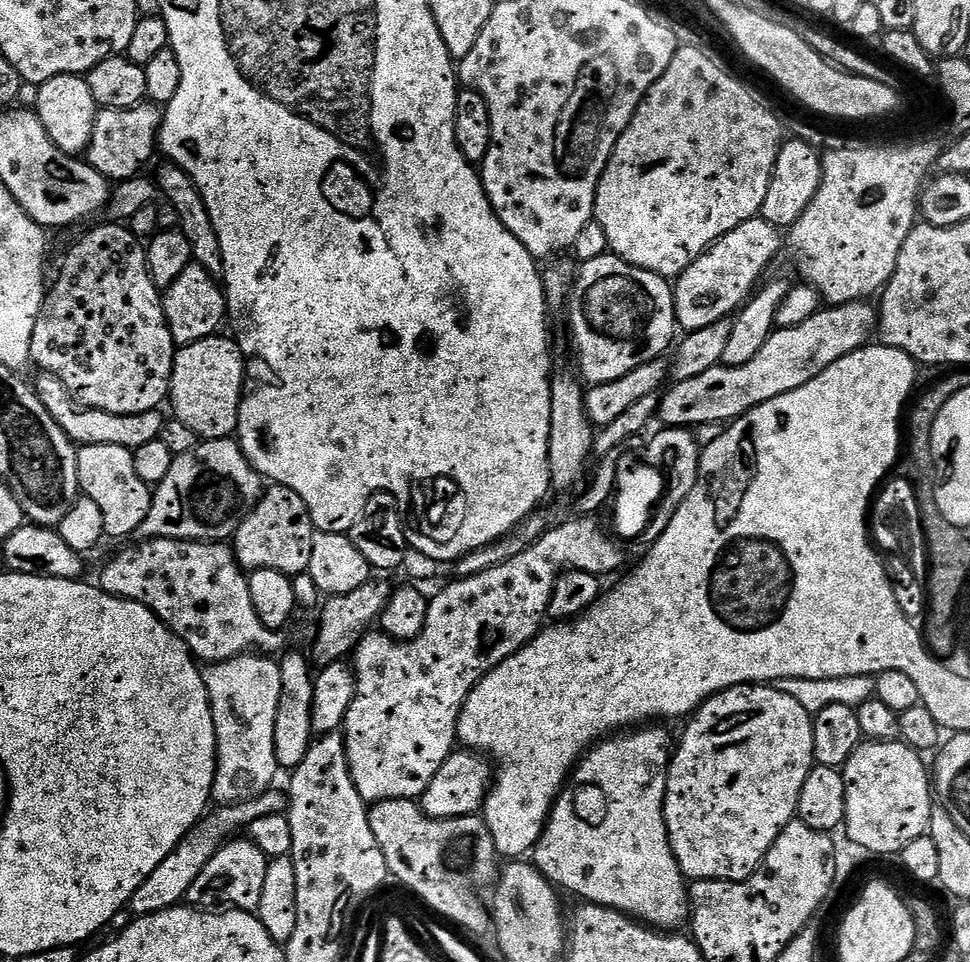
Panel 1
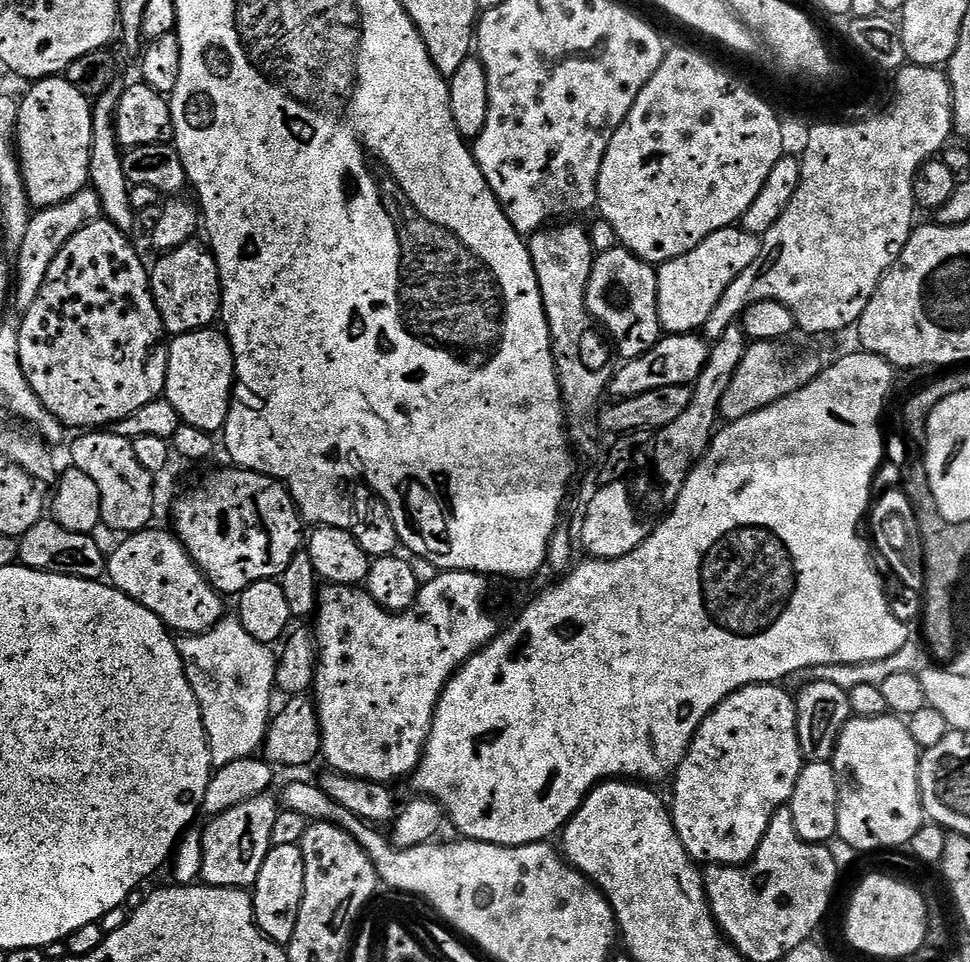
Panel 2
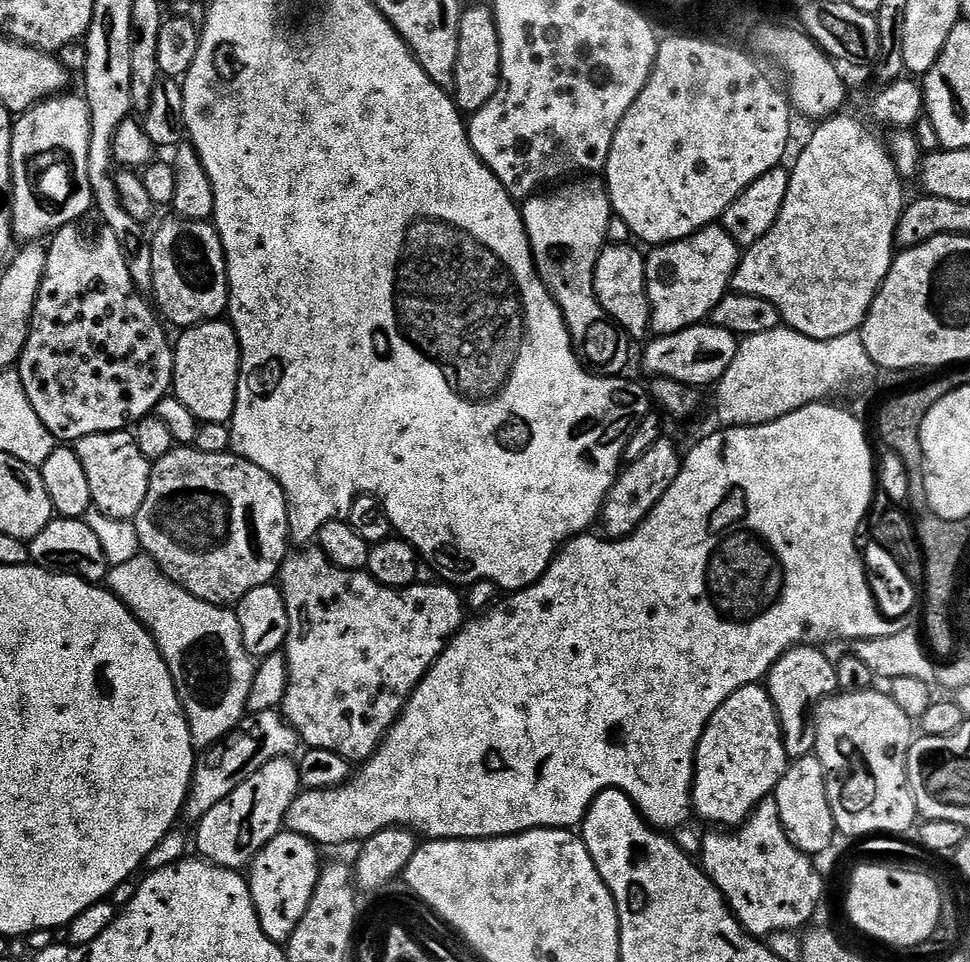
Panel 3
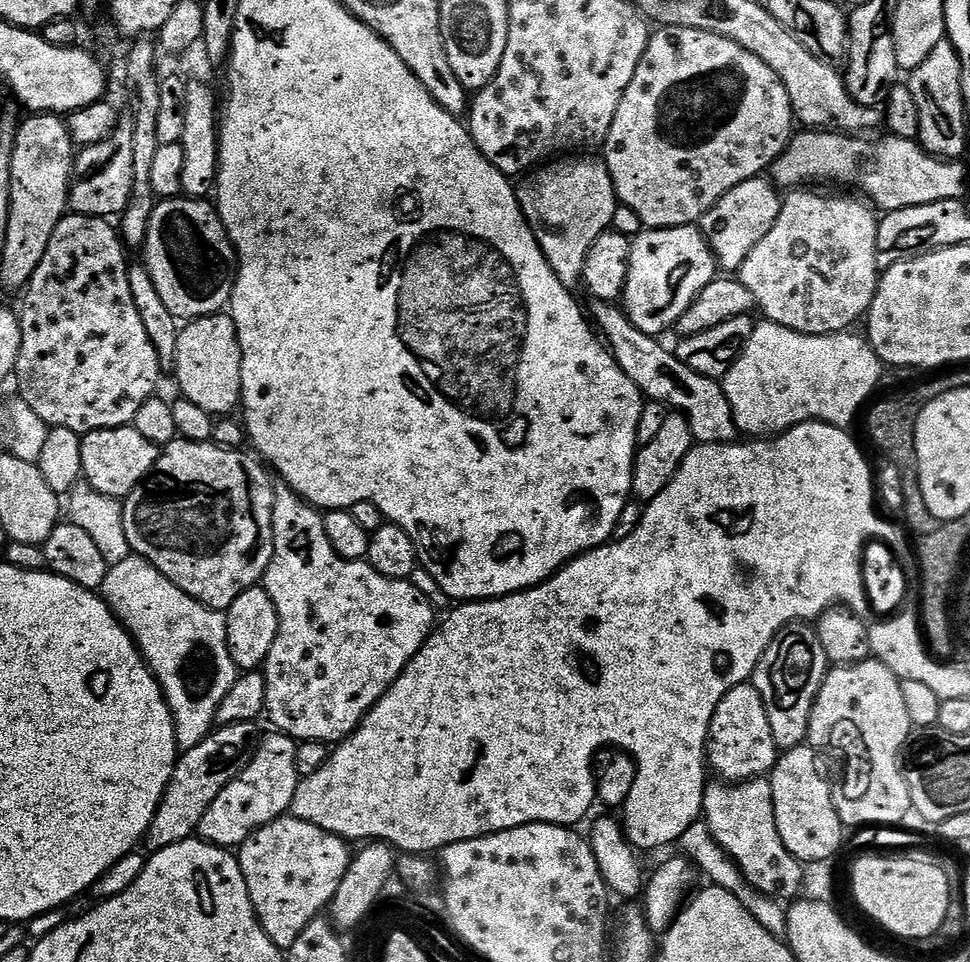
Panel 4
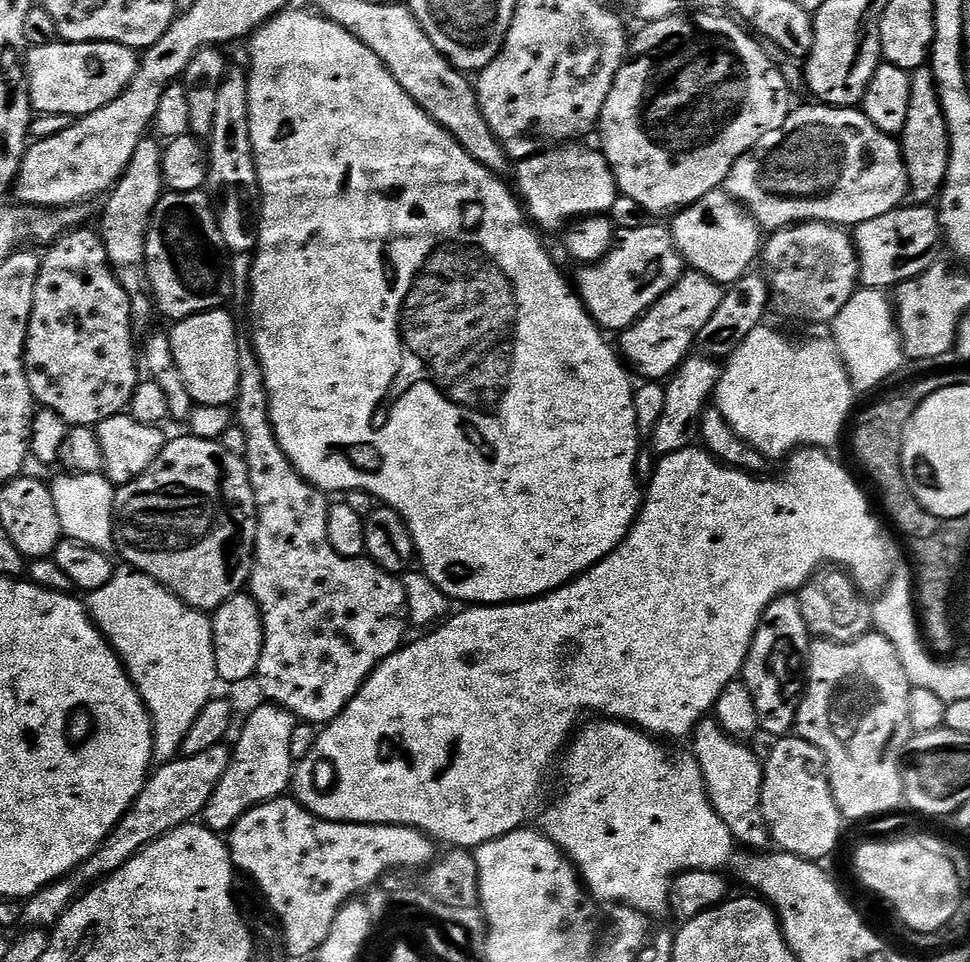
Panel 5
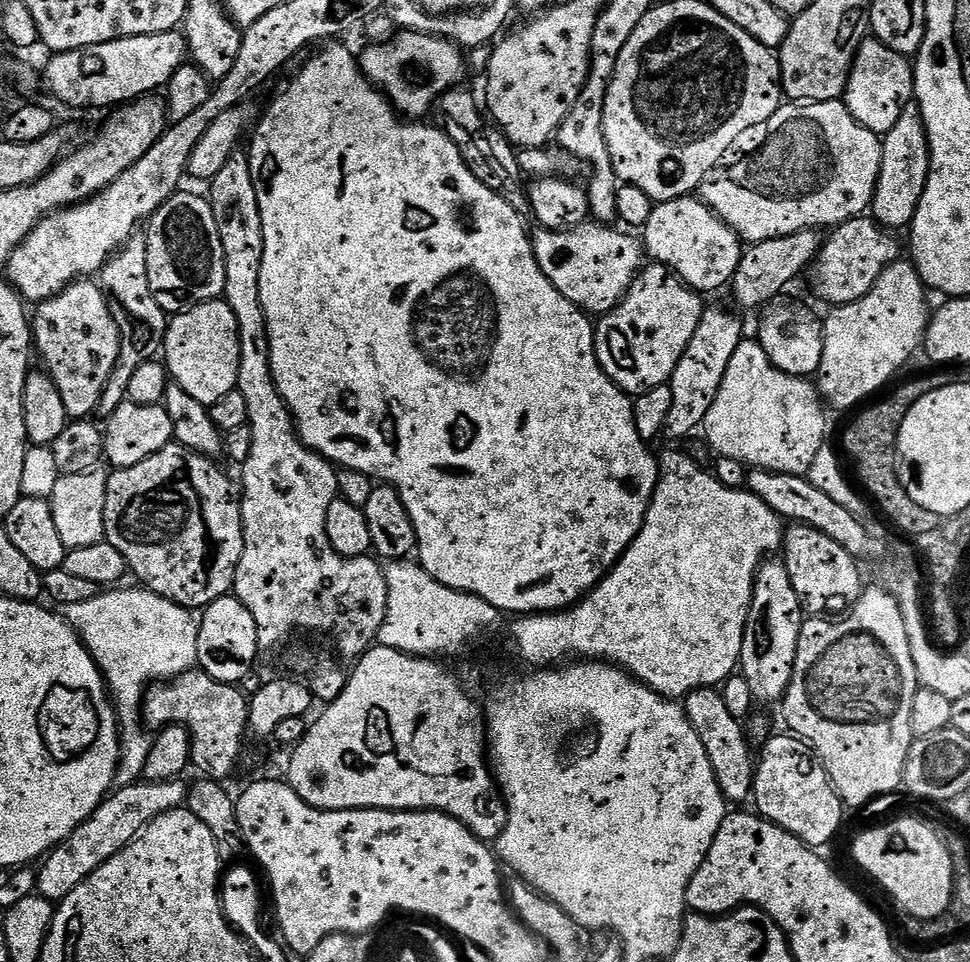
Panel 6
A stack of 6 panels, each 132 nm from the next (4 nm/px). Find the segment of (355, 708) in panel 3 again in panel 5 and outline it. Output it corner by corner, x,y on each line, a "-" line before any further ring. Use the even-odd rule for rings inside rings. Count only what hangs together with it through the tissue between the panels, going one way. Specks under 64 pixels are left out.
241,343
238,354
238,370
240,371
240,381
238,382
238,394
234,401
234,420
242,430
242,434
246,434
244,459
248,461
250,486
254,490
254,498
256,499
256,559
252,561
250,595
256,601
256,605
260,607
260,617
264,623
264,645
254,680
255,683
260,683
260,692
264,695
263,699
267,703
285,708
287,712
296,717
297,721
323,726
329,724
334,718
338,718
338,714
342,714
342,710
346,710
346,706
354,698
354,694
358,694
358,690
362,690
362,686
368,681
372,671
383,660
390,658
390,654
394,654
405,643
404,631
408,628
408,596
404,593
403,586
396,581
399,579
393,573
387,572
385,568
379,568
367,558
359,560
342,558
334,550
334,546
330,546
330,538
326,534
326,522
330,507
329,497
319,488
314,487
309,480
301,478
298,470
290,462
290,458
286,458
282,446
277,442
272,429
272,419
268,413
268,391
262,374
262,366
251,343

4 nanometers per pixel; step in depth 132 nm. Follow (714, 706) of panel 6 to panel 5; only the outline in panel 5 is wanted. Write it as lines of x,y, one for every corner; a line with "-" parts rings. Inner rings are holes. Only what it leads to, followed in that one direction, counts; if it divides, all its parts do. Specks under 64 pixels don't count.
705,718
696,725
695,730
692,731
690,743
692,743
690,745
690,751
700,764
702,778
706,782
708,800
714,806
718,818
722,818
722,822
726,822
733,841
737,845
745,844
748,850
767,849
770,844
770,837
768,828
764,824
764,815
762,814
762,806
760,805
762,782
764,781
764,766
761,757
756,757
744,745
747,743
741,742
737,737
731,736
730,734
726,734
726,730
722,730
722,726
714,718

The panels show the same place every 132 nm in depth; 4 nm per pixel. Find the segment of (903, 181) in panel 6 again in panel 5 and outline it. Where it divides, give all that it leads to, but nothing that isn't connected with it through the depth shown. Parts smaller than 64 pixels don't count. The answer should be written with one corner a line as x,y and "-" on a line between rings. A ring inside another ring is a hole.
931,67
917,68
911,73
910,110
906,110
906,126
898,137
900,152
908,174
910,196
917,205
928,206
939,197
950,162
950,138
944,111
940,105
940,92

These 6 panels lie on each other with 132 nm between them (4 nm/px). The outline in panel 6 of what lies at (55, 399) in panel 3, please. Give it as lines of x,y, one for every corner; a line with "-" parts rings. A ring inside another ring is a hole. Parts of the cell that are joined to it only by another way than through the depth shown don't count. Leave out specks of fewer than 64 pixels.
85,278
76,281
54,298
37,303
35,308
30,323
39,363
40,360
44,363
41,364
43,371
47,372
58,386
58,394
62,394
62,406
66,406
68,417
73,421
83,421
97,411
103,391
106,390
111,372
119,358
120,331
108,305
108,297
95,279

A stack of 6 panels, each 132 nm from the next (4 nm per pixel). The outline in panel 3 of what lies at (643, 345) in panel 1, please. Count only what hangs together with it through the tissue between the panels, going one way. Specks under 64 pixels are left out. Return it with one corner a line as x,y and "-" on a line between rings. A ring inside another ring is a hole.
608,244
600,251
598,266
594,270
594,290
598,294
598,302
608,317
636,342
640,339
643,341
644,331
647,333
652,326
652,307
648,301
644,269
646,256
639,250
641,251
639,247
632,244

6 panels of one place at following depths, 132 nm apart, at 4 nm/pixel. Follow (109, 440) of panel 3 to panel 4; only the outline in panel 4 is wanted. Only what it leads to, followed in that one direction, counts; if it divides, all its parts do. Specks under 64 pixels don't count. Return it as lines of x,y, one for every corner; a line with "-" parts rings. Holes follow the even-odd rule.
131,426
85,432
80,437
80,449
83,479
98,494
115,498
123,498
133,492
152,473
152,467
161,454
157,445
146,442
146,438

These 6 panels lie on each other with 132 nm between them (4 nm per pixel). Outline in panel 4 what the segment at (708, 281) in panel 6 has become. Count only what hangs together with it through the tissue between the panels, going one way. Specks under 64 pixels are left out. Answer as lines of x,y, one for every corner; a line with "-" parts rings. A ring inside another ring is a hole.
757,178
734,186
734,190
727,192
704,215
702,221
704,237
708,239
712,253
716,255
717,265
723,271
724,268
728,271
725,273
739,273
742,262
746,262
750,250
754,250
754,246
758,246
758,242
762,242
766,234
770,234
770,226
774,226
778,218
781,203
781,193
767,179

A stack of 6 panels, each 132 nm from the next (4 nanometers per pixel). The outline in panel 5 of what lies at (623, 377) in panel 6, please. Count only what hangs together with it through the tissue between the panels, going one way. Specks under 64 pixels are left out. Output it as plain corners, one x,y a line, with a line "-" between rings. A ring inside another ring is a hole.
685,271
679,282
669,292
662,294
662,298
658,298
658,302
650,306
650,310
642,319
631,324
625,332
619,333
619,355
633,369
636,367
644,375
645,381
660,382
671,377
672,373
688,359
706,322
710,322
718,306
722,306
724,294
725,289
710,278
706,278
706,274

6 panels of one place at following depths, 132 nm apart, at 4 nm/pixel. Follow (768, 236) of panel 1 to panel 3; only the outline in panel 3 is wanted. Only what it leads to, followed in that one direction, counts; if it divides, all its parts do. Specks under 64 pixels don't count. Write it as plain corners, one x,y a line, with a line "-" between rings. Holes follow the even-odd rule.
709,226
684,240
653,247
644,261
652,307
651,331
656,336
669,336
705,323
714,306
728,295
741,255
740,245
722,226

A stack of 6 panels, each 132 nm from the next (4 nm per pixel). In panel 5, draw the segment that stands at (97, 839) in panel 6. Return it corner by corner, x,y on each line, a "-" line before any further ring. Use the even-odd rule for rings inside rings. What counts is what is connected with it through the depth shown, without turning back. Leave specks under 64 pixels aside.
223,742
214,745
212,749
203,751
202,754
177,758
168,764
159,765
149,775
142,794
138,794
138,798
133,802
128,813
105,838
99,850
63,880
55,880
38,894
23,901
20,909
20,924
28,930
51,929
64,915
64,911
68,909
72,901
89,886
103,880
122,866
126,866
126,862
130,862
134,854
138,854
158,838
170,834
170,830
180,828
183,824
193,823
210,802
218,782
222,782
222,774
226,774
231,761
232,748

